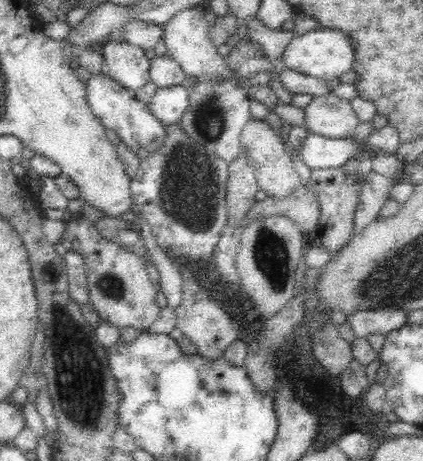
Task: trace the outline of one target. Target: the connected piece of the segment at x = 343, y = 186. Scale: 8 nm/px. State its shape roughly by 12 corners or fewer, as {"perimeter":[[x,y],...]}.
{"perimeter":[[312,169],[321,218],[310,247],[337,253],[353,235],[365,173]]}

